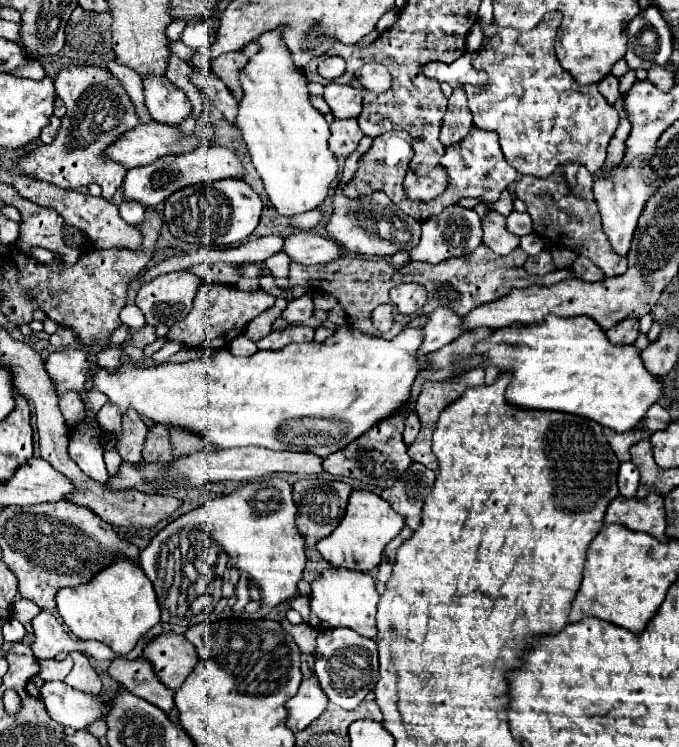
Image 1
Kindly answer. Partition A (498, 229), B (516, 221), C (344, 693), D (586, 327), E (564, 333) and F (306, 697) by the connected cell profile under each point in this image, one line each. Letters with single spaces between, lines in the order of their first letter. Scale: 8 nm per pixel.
A
B
C
D E
F

